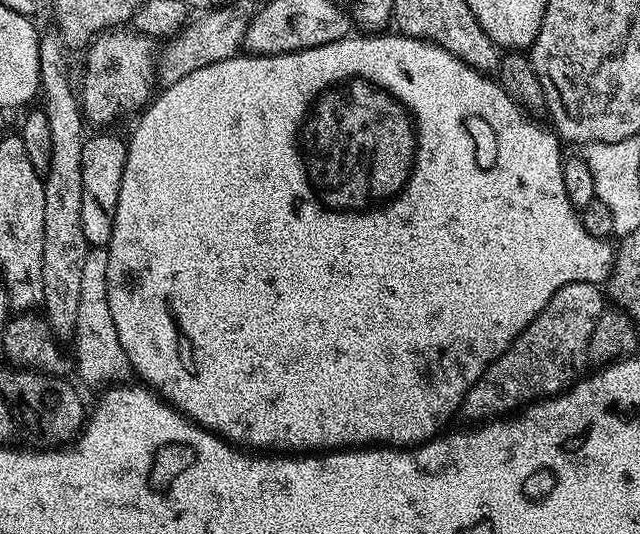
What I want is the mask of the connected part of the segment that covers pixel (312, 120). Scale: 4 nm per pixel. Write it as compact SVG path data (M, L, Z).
M354 33L354 34L351 34L351 35L350 35L350 36L349 36L349 37L347 37L347 38L345 38L345 39L341 39L341 40L340 40L340 41L332 41L332 42L331 42L331 43L329 43L329 44L328 44L328 45L320 45L320 46L319 46L319 47L309 47L309 48L308 48L308 49L304 49L304 50L303 50L303 51L293 51L293 52L292 52L292 53L288 53L288 54L287 54L287 55L252 55L252 54L249 54L249 53L239 53L239 54L237 54L237 55L235 55L235 56L234 56L234 58L232 58L232 59L225 59L225 60L224 60L224 61L216 61L216 62L215 62L215 63L213 63L213 64L212 64L212 65L204 65L204 69L196 69L196 73L188 73L188 77L180 77L180 81L176 81L176 82L175 82L175 83L173 83L173 84L172 84L172 85L171 85L171 86L170 86L170 87L167 87L167 88L165 88L165 90L163 90L163 91L162 91L162 92L161 92L161 93L162 93L162 94L163 94L163 95L162 95L162 96L160 96L160 95L161 95L161 94L159 94L159 95L158 95L158 96L157 96L157 98L155 98L155 99L154 99L154 100L153 100L153 102L151 102L151 103L150 103L150 104L149 104L149 106L147 106L147 107L146 107L146 108L145 108L145 110L143 110L143 111L142 111L142 112L141 112L141 115L140 115L140 118L142 118L142 120L140 120L140 121L139 121L139 123L138 123L138 124L136 124L136 125L135 125L135 127L134 127L134 132L132 132L132 133L131 133L131 135L128 135L128 146L127 146L127 148L126 148L126 164L125 164L125 165L124 165L124 181L120 181L120 201L116 201L116 221L115 221L115 222L114 222L114 224L113 224L113 225L112 225L112 237L111 237L111 238L110 238L110 246L109 246L109 247L107 247L107 248L106 248L106 251L107 251L107 253L108 253L108 275L107 275L107 289L108 289L108 306L109 306L109 308L110 308L110 309L111 309L111 313L112 313L112 318L113 318L113 324L115 324L115 325L116 325L116 331L117 331L117 332L118 332L118 334L119 334L119 337L120 337L120 343L121 343L121 344L122 344L122 345L123 345L123 349L124 349L124 353L126 353L126 354L127 354L127 361L128 361L128 362L129 362L129 363L130 363L130 366L131 366L131 368L132 368L132 371L133 371L133 374L134 374L134 375L135 375L135 373L136 373L136 374L138 374L138 375L139 375L139 377L140 377L140 378L142 378L142 379L139 379L139 380L141 380L141 382L142 382L142 383L143 383L143 384L145 384L145 386L147 386L147 387L149 387L149 388L150 388L150 390L152 390L152 391L154 391L154 392L155 392L155 393L157 393L157 394L158 394L158 395L160 395L160 396L162 396L162 398L163 398L163 399L165 399L165 400L166 400L166 402L167 402L167 403L169 403L169 404L170 404L170 406L172 406L172 407L175 407L175 409L176 409L176 410L178 410L178 411L181 411L181 412L182 412L182 414L184 414L184 415L187 415L187 417L189 417L189 418L190 418L190 419L193 419L193 420L194 420L194 422L195 422L195 423L197 423L197 424L198 424L198 426L199 426L199 427L207 427L207 429L208 429L208 430L210 430L210 431L213 431L213 432L214 432L214 434L216 434L216 435L221 435L221 436L222 436L222 438L223 438L223 439L225 439L225 440L226 440L226 442L227 442L227 443L233 443L233 444L235 444L235 445L237 445L237 446L239 446L239 447L241 447L241 448L243 448L243 449L265 449L265 450L266 450L266 451L267 451L267 452L270 452L270 453L314 453L314 452L317 452L317 451L318 451L318 450L319 450L319 449L362 449L362 448L365 448L365 447L366 447L366 446L367 446L367 445L389 445L389 446L392 446L392 447L400 447L400 448L403 448L403 449L409 449L409 448L412 448L412 447L417 447L417 446L418 446L418 444L420 444L420 443L426 443L426 442L428 442L428 440L429 440L429 439L432 439L432 438L435 438L435 436L437 436L437 435L438 435L438 434L439 434L439 432L441 432L441 431L442 431L442 430L443 430L443 428L445 428L445 427L442 427L442 426L444 426L444 425L445 425L445 423L446 423L446 422L448 422L448 421L449 421L449 419L450 419L450 418L452 418L452 417L453 417L453 415L455 415L455 416L457 416L457 415L458 415L458 414L459 414L459 411L460 411L460 408L461 408L461 405L462 405L462 402L463 402L463 401L464 401L464 397L465 397L465 396L466 396L466 394L467 394L467 393L468 393L468 389L472 389L472 385L473 385L473 384L474 384L474 382L475 382L475 381L477 381L477 379L478 379L478 378L479 378L479 377L481 377L481 375L483 375L483 374L484 374L484 372L486 372L486 370L487 370L487 369L488 369L488 365L492 365L492 361L496 361L496 360L497 360L497 359L498 359L498 358L499 358L499 357L500 357L500 356L502 356L502 354L503 354L503 353L505 353L505 352L506 352L506 350L508 350L508 348L510 348L510 347L511 347L511 345L512 345L512 344L513 344L513 343L514 343L514 342L515 342L515 341L516 341L516 337L517 337L517 336L518 336L518 334L519 334L519 333L521 333L521 331L522 331L522 330L524 330L524 329L525 329L525 327L526 327L526 326L527 326L527 325L529 325L529 323L531 323L531 321L532 321L532 320L534 320L534 318L535 318L535 317L536 317L536 316L538 316L538 315L539 315L539 313L540 313L540 312L541 312L541 311L542 311L542 310L543 310L543 309L544 309L544 305L548 305L548 301L552 301L552 297L553 297L553 296L554 296L554 294L556 294L556 293L557 293L557 291L559 291L559 290L560 290L560 289L564 289L564 285L572 285L572 284L573 284L573 283L597 283L597 284L599 284L599 285L602 285L602 284L605 284L605 282L606 282L606 280L607 280L607 279L609 279L609 278L610 278L610 274L611 274L611 273L612 273L612 269L613 269L613 268L614 268L614 257L615 257L615 254L616 254L616 247L615 247L615 244L614 244L614 243L613 243L613 242L611 242L611 240L610 240L610 239L601 239L601 238L600 238L600 237L594 237L594 236L593 236L593 235L592 235L592 233L588 233L588 229L584 229L584 225L583 225L583 224L582 224L582 216L581 216L581 214L580 214L580 211L579 211L579 208L576 208L576 207L574 207L574 206L573 206L573 205L572 205L572 201L568 201L568 189L564 189L564 169L563 169L563 168L562 168L562 160L563 160L563 158L564 158L564 152L562 152L562 147L563 147L563 144L562 144L562 143L561 143L561 142L560 142L560 140L559 140L559 138L558 138L558 136L557 136L557 134L555 134L555 132L554 132L554 131L553 131L553 130L551 130L551 128L550 128L550 127L549 127L549 126L547 126L547 124L546 124L546 127L547 127L547 128L546 128L546 127L545 127L545 125L544 125L544 124L542 124L542 123L537 123L537 121L536 121L536 120L534 120L534 119L537 119L537 118L534 118L534 117L531 117L531 116L530 116L530 115L529 115L529 114L527 114L527 112L526 112L526 111L525 111L525 110L524 110L524 108L523 108L523 106L522 106L522 104L521 104L521 103L518 103L518 102L517 102L517 101L516 101L516 100L514 100L514 99L513 99L513 98L512 98L512 96L511 96L511 95L510 95L510 94L508 94L508 93L507 93L507 91L505 91L505 90L504 90L504 89L503 89L503 87L501 87L501 85L500 85L500 84L498 84L498 80L497 80L497 78L494 78L494 77L491 77L491 76L490 76L490 75L489 75L489 74L486 74L486 73L483 73L483 72L480 72L480 71L477 71L477 70L476 70L476 69L472 69L472 68L471 68L471 67L469 67L469 65L468 65L468 64L466 64L466 63L465 63L465 62L464 62L464 61L460 61L460 57L456 57L456 56L455 56L455 55L453 55L453 54L452 54L452 53L448 53L448 49L440 49L440 48L439 48L439 47L437 47L437 45L435 45L435 44L434 44L434 43L430 43L430 42L428 42L428 41L427 41L427 40L426 40L426 39L413 39L413 38L412 38L412 37L408 37L408 36L407 36L407 35L403 35L403 34L401 34L401 33L393 33L393 34L394 34L394 35L382 35L382 34L386 34L386 33L358 33L358 34L362 34L362 35L357 35L357 33Z

